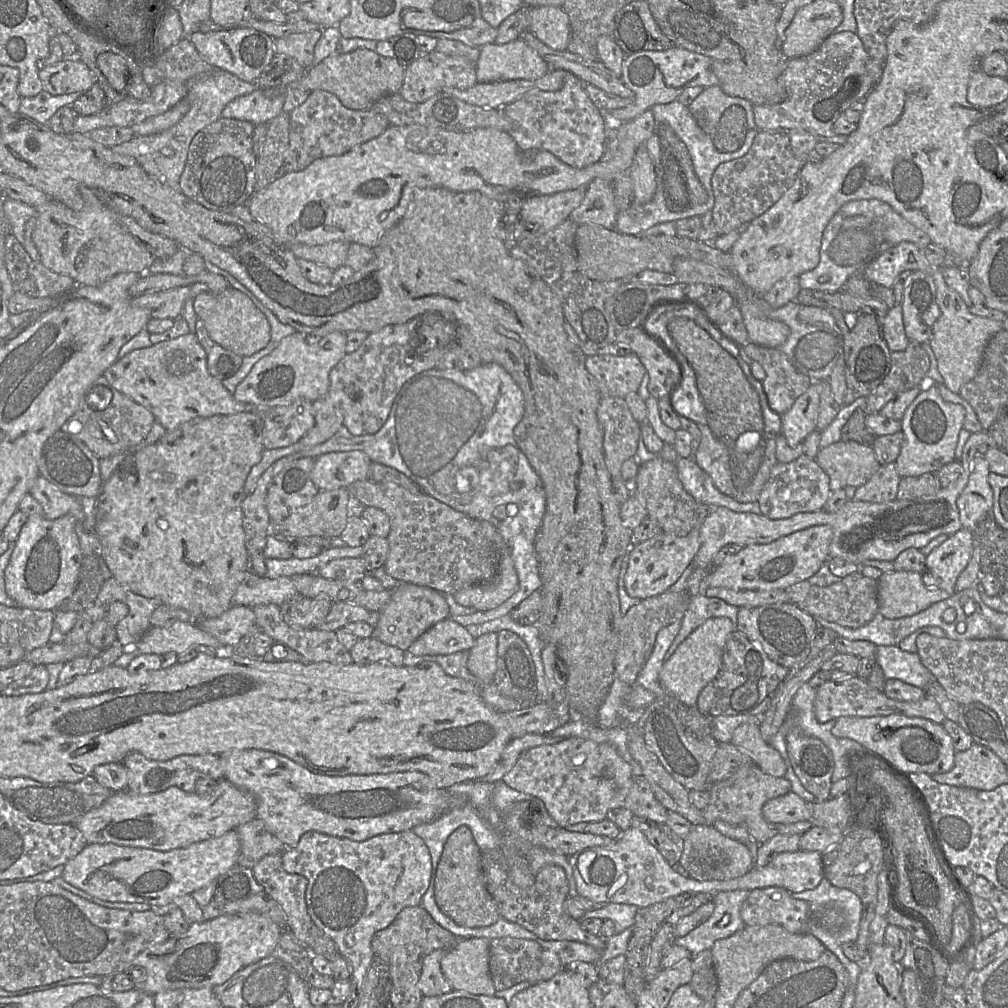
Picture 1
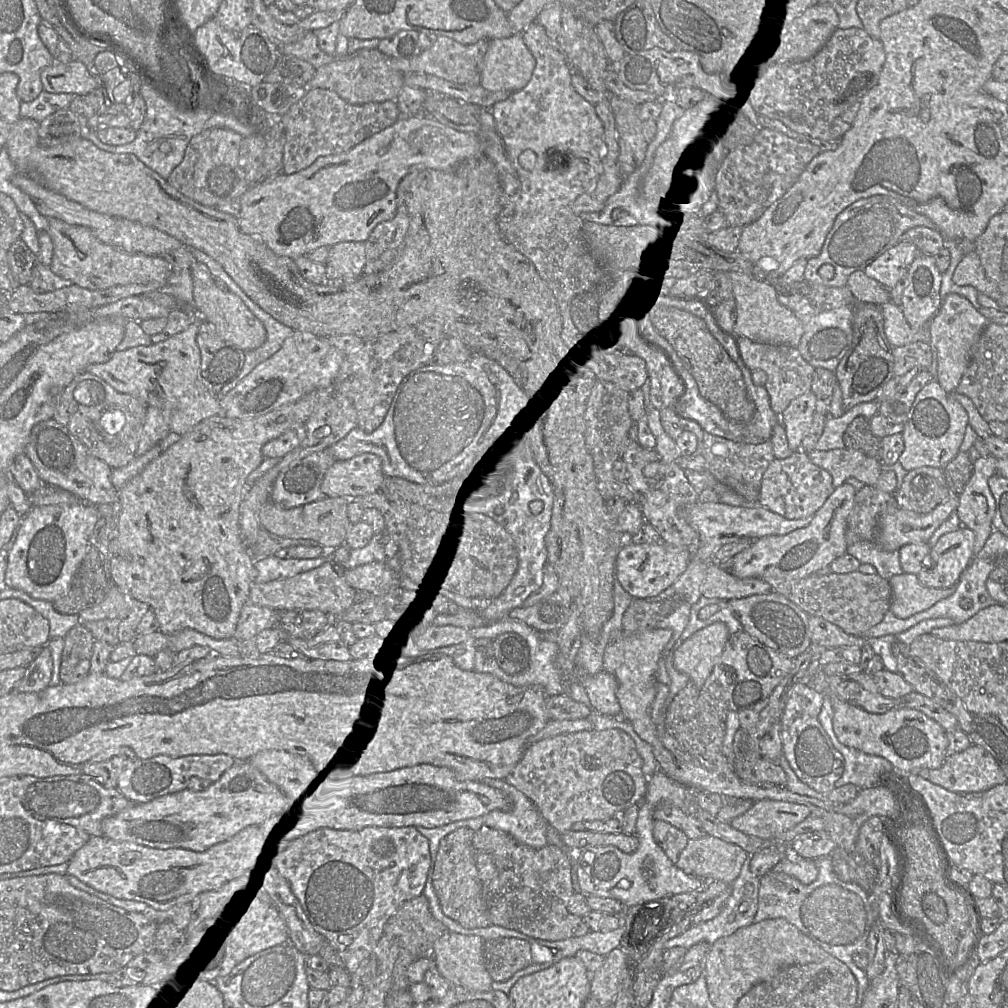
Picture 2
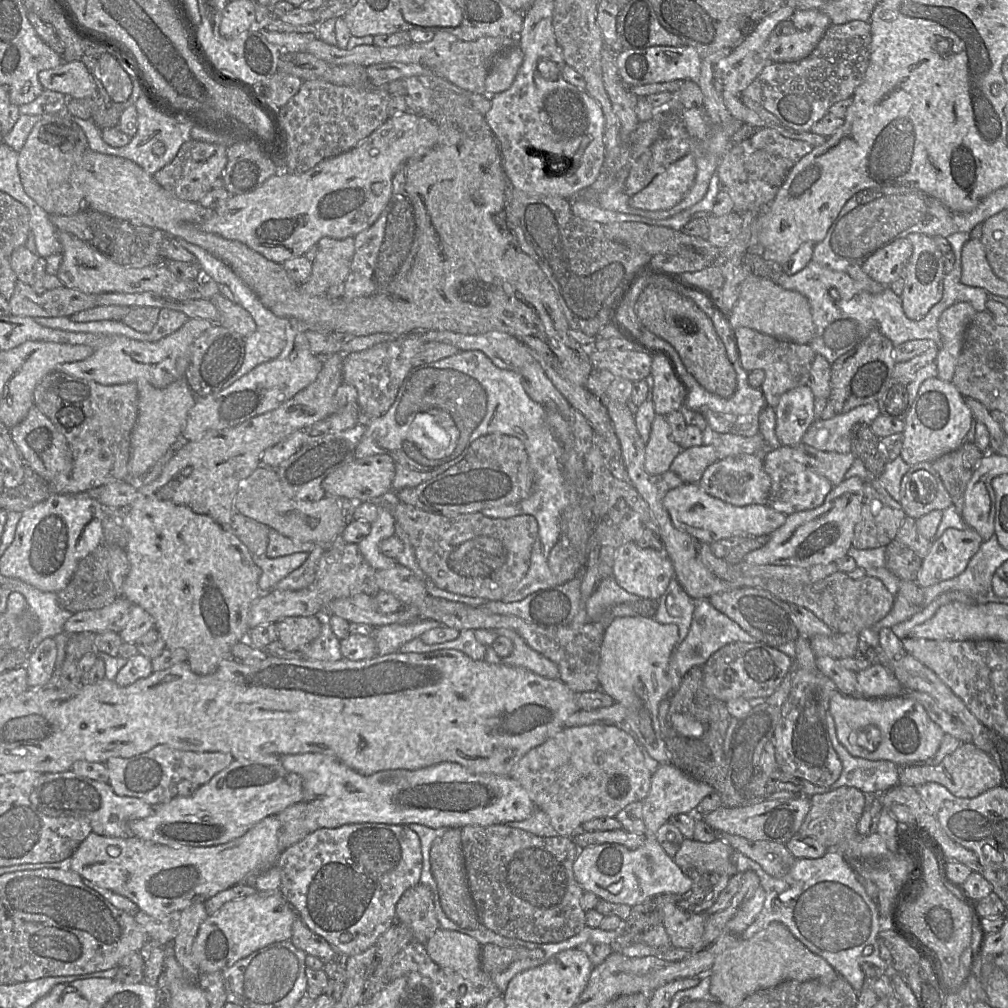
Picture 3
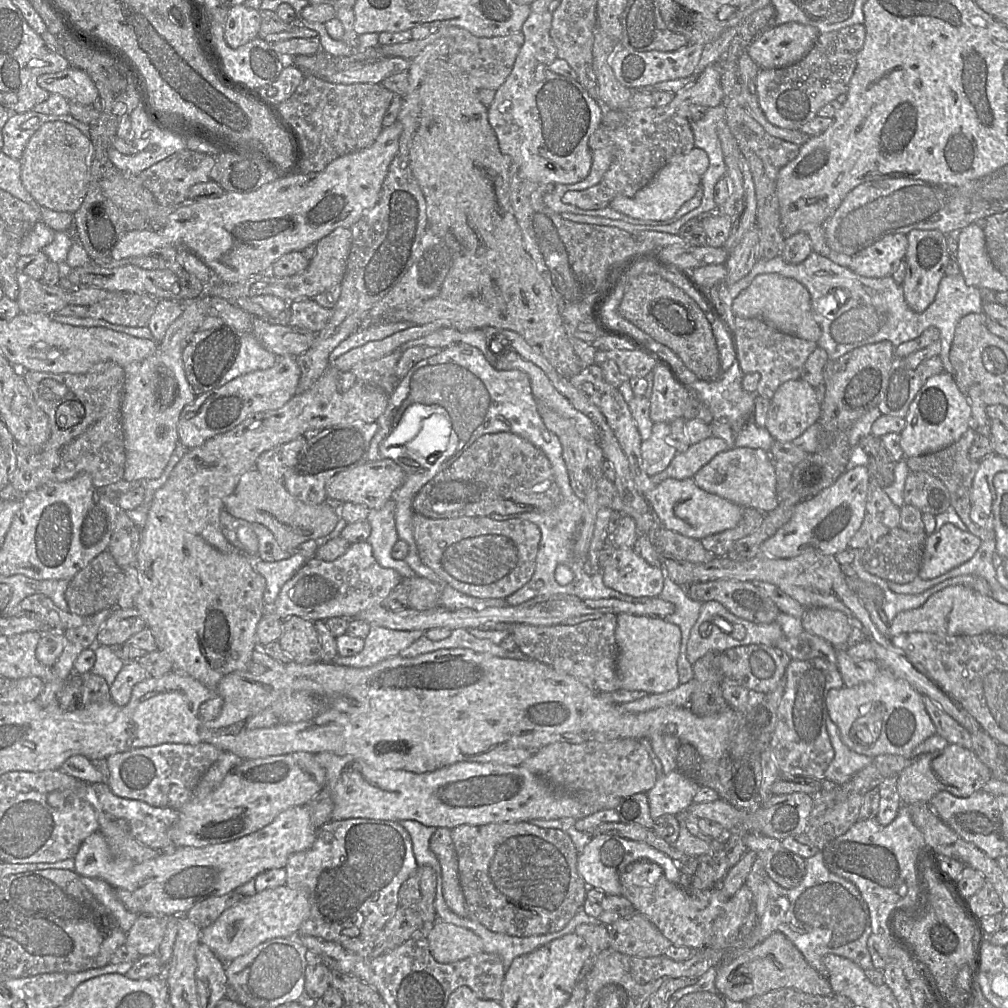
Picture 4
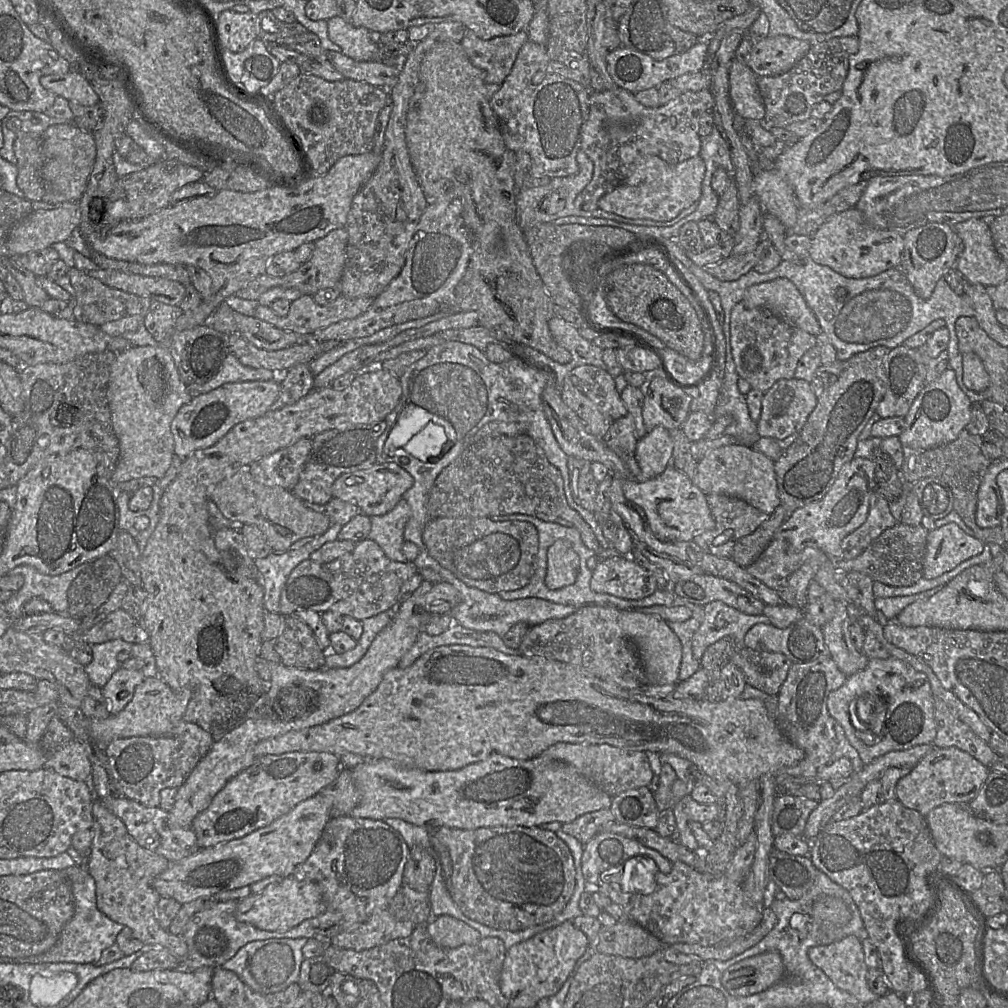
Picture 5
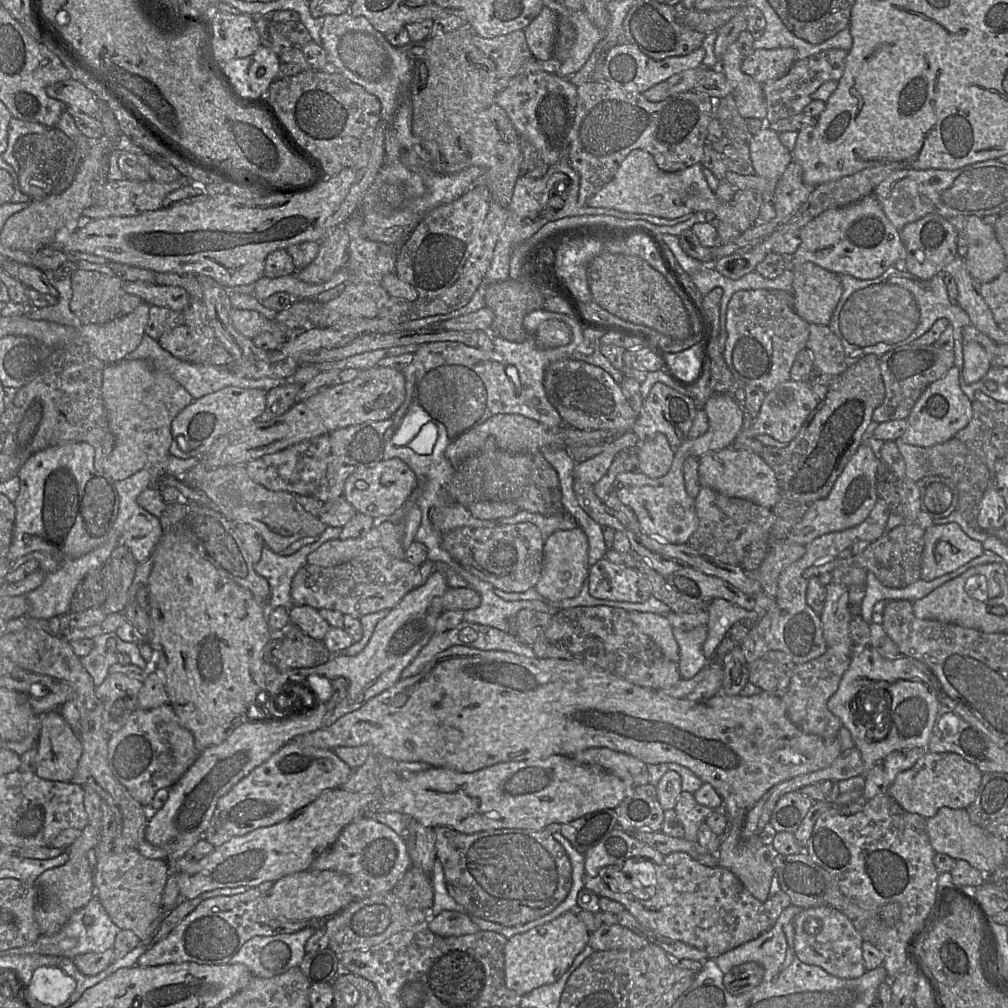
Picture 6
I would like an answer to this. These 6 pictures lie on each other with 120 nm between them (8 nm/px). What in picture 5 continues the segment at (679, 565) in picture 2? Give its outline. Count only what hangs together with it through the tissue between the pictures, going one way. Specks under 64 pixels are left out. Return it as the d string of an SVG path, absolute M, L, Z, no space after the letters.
M631 557L601 559L593 570L591 590L627 600L640 600L658 590L655 576Z

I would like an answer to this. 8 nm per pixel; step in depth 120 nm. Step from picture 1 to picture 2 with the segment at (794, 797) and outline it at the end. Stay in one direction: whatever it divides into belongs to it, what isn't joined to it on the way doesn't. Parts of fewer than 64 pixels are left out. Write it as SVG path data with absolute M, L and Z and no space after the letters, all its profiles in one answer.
M763 799L729 823L734 829L765 840L777 840L784 832L811 815L804 804Z

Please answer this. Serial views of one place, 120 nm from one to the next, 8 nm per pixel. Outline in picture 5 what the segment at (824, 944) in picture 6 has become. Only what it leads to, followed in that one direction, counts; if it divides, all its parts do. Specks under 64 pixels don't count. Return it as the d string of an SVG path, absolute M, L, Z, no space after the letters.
M854 935L808 950L811 962L819 967L841 990L868 1004L879 998L867 983L868 967L865 963L862 940Z

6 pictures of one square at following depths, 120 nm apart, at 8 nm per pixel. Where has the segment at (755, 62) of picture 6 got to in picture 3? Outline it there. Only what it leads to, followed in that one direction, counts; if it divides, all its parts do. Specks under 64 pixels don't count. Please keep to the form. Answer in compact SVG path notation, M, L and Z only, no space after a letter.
M795 10L794 14L781 22L769 36L767 54L771 62L798 62L808 57L831 25L830 18L817 10Z

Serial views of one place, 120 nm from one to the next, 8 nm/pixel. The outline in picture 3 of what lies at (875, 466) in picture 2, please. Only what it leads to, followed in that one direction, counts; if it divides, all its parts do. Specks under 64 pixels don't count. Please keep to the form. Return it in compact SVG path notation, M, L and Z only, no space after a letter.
M799 443L793 447L793 458L815 473L827 478L833 486L845 479L845 474L856 456L852 453L826 452Z

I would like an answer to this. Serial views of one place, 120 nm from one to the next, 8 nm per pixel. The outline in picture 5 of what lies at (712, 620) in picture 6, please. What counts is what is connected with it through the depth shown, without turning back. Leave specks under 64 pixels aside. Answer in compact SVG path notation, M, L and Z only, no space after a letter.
M713 601L703 607L705 618L692 638L692 652L699 661L710 645L724 637L735 641L736 650L742 649L745 647L745 634L751 627L770 623L763 614L748 615L722 601Z

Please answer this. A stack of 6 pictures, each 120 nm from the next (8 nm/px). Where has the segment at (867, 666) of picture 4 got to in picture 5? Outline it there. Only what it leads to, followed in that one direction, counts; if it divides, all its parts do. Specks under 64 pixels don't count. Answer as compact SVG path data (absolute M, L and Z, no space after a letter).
M836 601L835 615L822 627L825 645L830 656L847 677L863 670L869 660L852 643L850 624L847 603Z

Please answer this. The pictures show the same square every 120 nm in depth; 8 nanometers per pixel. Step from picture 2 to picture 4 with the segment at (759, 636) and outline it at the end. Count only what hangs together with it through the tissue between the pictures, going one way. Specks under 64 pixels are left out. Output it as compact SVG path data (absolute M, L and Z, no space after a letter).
M723 579L695 582L686 591L692 600L717 601L737 617L757 624L776 622L780 613L765 591L752 582Z

